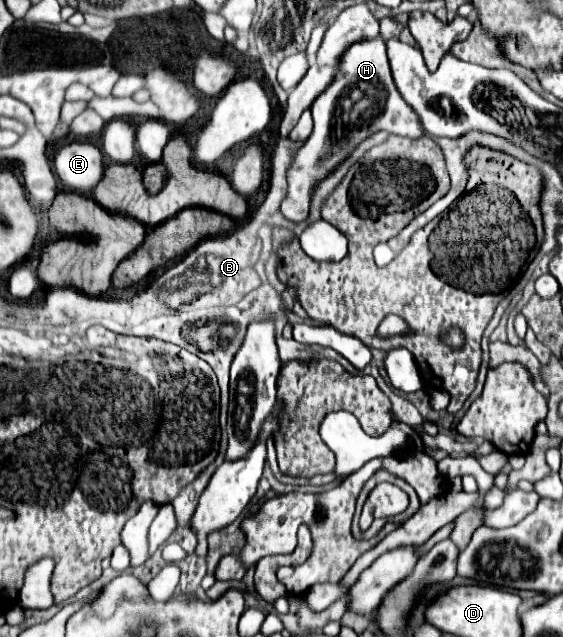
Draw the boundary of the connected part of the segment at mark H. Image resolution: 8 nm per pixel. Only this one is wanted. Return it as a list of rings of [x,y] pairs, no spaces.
[[[378,36],[376,40],[354,42],[352,46],[348,46],[348,50],[344,50],[336,66],[332,84],[328,84],[328,90],[324,90],[324,94],[320,94],[320,98],[312,102],[312,118],[312,134],[296,150],[286,172],[288,194],[280,206],[282,216],[294,224],[308,220],[310,200],[318,182],[328,178],[368,136],[380,130],[410,138],[420,138],[424,134],[418,116],[394,86],[382,36]]]

